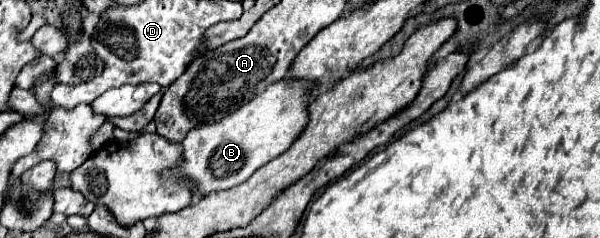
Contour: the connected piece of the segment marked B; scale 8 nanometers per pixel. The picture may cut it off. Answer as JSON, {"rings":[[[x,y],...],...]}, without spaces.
{"rings":[[[285,77],[269,85],[263,93],[257,93],[249,103],[229,113],[221,121],[191,129],[191,133],[187,133],[187,137],[181,141],[185,149],[185,163],[177,173],[193,179],[201,197],[247,181],[275,155],[285,153],[297,139],[299,131],[305,129],[309,121],[309,97],[313,89],[315,83]]]}

